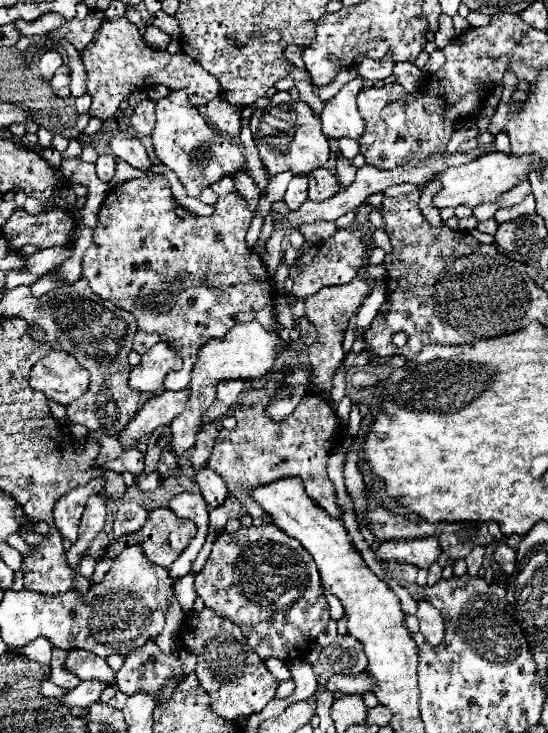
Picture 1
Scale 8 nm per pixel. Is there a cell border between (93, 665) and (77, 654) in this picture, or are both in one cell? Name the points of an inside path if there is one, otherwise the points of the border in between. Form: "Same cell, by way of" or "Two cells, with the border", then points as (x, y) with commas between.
Same cell, by way of (80, 667)

